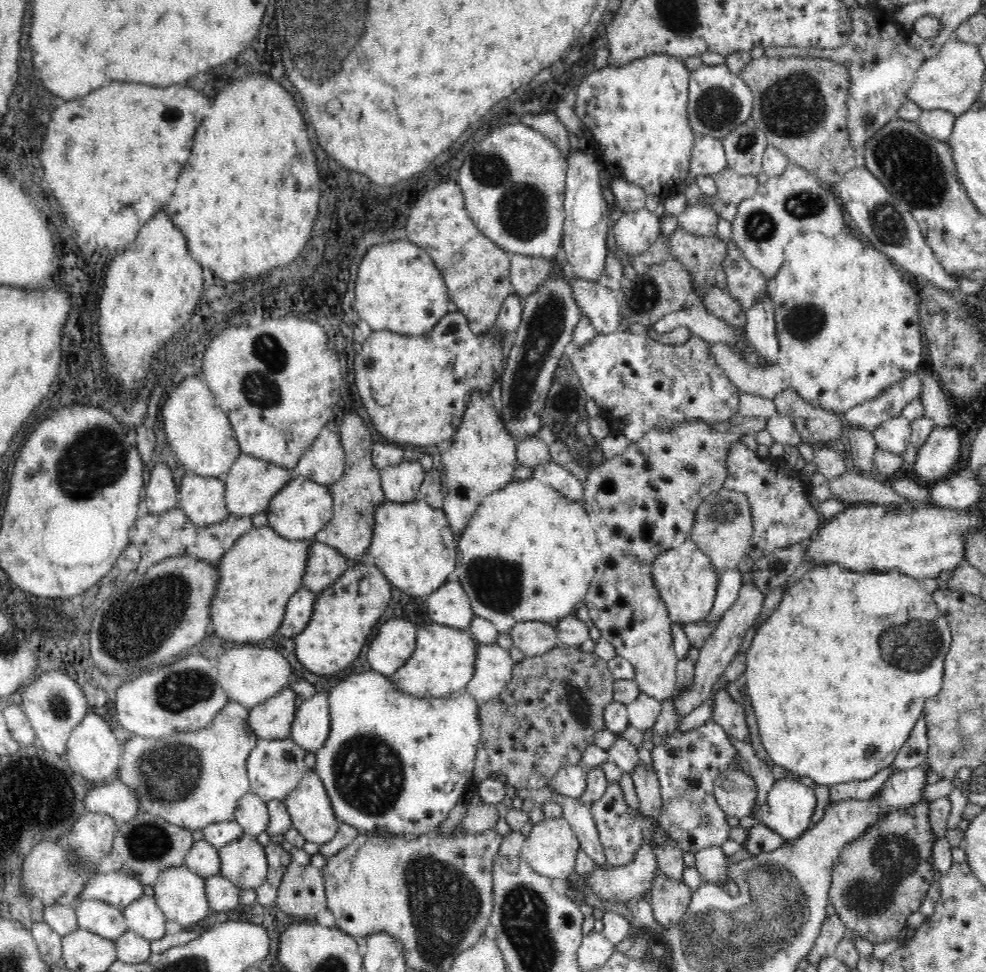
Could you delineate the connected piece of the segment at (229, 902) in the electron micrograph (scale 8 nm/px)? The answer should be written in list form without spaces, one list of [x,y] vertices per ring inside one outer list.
[[[219,875],[205,880],[210,912],[230,912],[240,904],[241,890]]]

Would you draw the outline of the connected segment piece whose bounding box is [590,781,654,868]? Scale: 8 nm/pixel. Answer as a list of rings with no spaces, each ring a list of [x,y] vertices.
[[[615,781],[608,785],[604,794],[596,800],[591,806],[591,814],[596,823],[599,833],[599,840],[604,848],[604,855],[608,860],[610,867],[624,867],[630,862],[634,862],[636,852],[640,850],[644,839],[650,841],[653,847],[654,822],[640,813],[636,817],[630,815],[630,809],[619,787],[619,782]]]

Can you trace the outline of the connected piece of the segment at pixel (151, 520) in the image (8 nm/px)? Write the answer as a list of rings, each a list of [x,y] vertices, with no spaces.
[[[178,506],[160,514],[145,515],[135,525],[136,534],[131,542],[141,552],[137,575],[144,574],[161,560],[184,554],[195,527]]]

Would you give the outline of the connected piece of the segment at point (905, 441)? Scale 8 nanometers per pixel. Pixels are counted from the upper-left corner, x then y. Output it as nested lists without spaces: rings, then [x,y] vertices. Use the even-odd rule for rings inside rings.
[[[902,416],[890,418],[876,427],[872,433],[877,448],[900,455],[910,444],[911,423]]]

